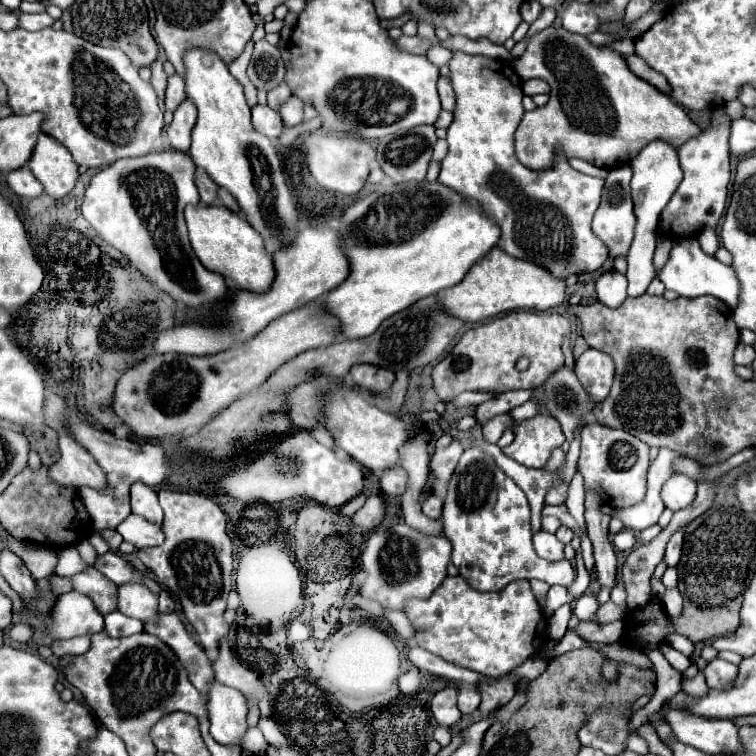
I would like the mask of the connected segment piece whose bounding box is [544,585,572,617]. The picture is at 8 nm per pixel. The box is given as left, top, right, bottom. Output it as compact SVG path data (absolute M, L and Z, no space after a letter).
M558 585L550 587L548 599L546 599L546 605L544 605L546 617L552 617L554 611L556 611L560 605L564 605L564 603L572 603L572 597L570 597L568 589L566 589L566 587L558 587Z

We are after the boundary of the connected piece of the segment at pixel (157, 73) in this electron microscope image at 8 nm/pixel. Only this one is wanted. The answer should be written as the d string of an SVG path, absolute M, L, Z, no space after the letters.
M158 61L158 63L152 63L150 65L150 69L152 69L152 87L156 89L156 93L158 93L158 99L160 99L160 109L162 111L166 111L164 109L164 91L166 91L166 73L164 73L164 69L162 69L162 63Z

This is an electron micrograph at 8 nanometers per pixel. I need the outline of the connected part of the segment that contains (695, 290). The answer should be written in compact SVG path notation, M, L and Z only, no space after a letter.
M684 237L684 239L674 239L670 259L668 263L658 271L658 279L666 285L666 289L676 291L682 297L700 297L700 295L714 295L722 299L728 307L738 305L738 279L732 267L722 265L716 257L706 255L700 249L698 237Z

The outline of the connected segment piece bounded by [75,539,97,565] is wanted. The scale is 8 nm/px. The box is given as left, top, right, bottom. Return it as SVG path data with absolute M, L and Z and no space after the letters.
M84 539L84 541L80 541L75 545L76 549L78 550L81 558L89 565L95 563L97 558L97 553L92 547L92 545L88 542L88 540Z

